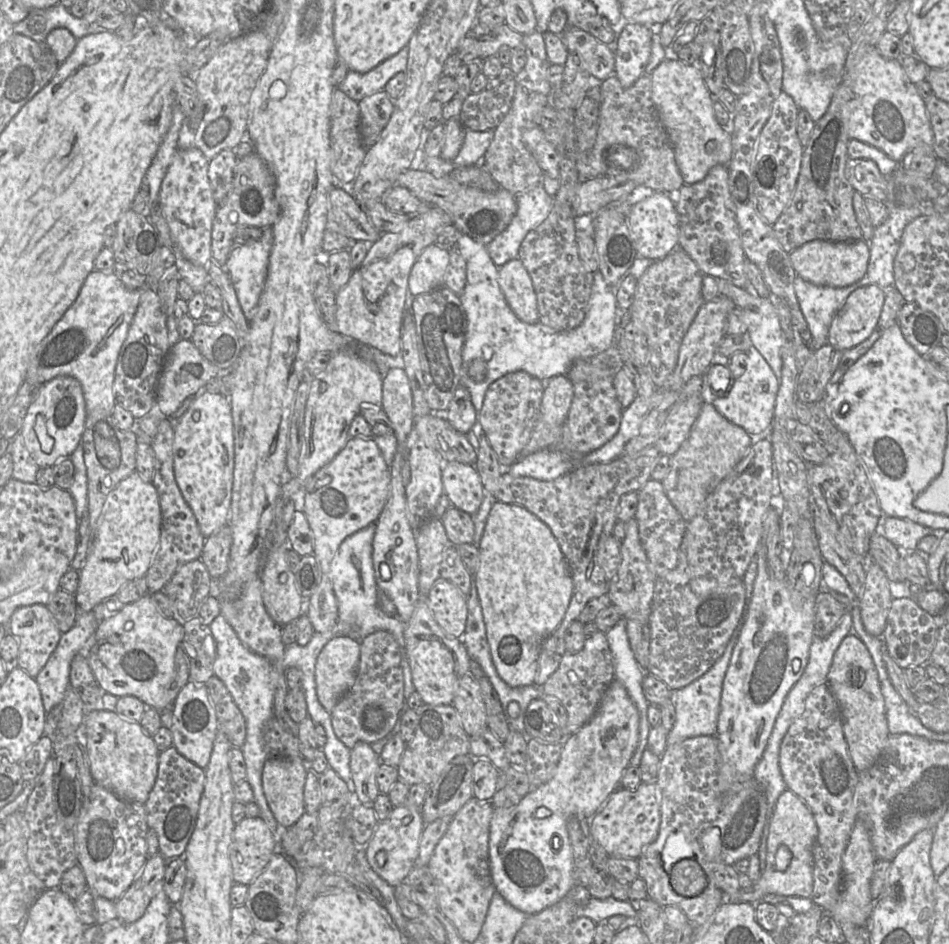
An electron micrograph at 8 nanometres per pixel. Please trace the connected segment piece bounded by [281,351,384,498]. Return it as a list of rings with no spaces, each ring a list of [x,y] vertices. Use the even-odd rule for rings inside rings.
[[[350,351],[332,352],[331,360],[324,372],[310,381],[309,394],[304,415],[304,443],[302,444],[299,470],[286,484],[281,485],[283,498],[290,498],[318,470],[330,463],[344,448],[349,428],[355,416],[364,406],[382,408],[383,376],[368,361]]]

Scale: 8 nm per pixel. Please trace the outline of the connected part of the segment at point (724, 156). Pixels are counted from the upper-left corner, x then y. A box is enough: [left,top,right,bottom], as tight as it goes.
[651,59,732,183]

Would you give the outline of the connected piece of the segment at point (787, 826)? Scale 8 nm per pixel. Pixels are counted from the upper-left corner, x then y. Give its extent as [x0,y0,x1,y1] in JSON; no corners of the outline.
[723,789,817,904]

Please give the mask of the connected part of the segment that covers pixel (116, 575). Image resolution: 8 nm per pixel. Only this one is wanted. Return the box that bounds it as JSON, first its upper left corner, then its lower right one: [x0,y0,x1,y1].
[74,471,162,611]

